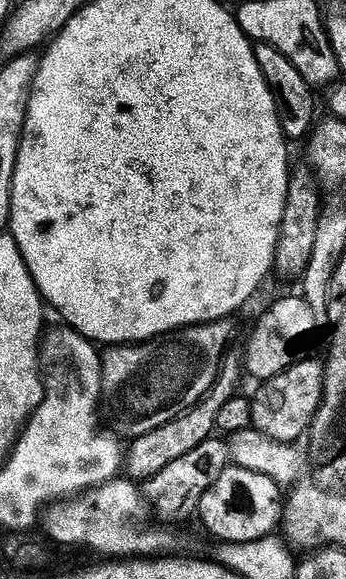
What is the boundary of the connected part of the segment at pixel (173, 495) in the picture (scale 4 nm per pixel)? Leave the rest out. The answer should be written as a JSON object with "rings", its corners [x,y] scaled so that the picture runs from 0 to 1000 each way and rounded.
{"rings":[[[613,755],[592,760],[581,769],[564,772],[546,782],[523,788],[517,793],[497,796],[477,810],[465,810],[460,817],[434,826],[413,841],[413,853],[422,867],[436,872],[457,893],[477,903],[506,903],[494,900],[529,900],[549,891],[558,893],[572,884],[572,876],[581,860],[590,858],[592,848],[604,845],[647,819],[656,808],[665,808],[668,794],[662,784],[662,767],[639,755]]]}

